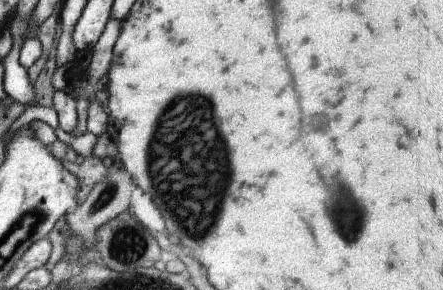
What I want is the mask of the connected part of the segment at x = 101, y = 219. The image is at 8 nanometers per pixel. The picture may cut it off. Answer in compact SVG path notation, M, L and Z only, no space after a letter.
M116 156L116 160L114 160L112 168L109 168L106 178L94 185L90 196L88 196L80 206L68 211L65 215L65 219L70 225L70 230L72 230L76 236L80 236L82 240L86 240L88 246L95 246L98 228L100 228L102 224L106 224L109 220L120 216L122 212L129 211L132 192L134 192L134 189L138 188L138 186L122 164L123 162L120 157Z

